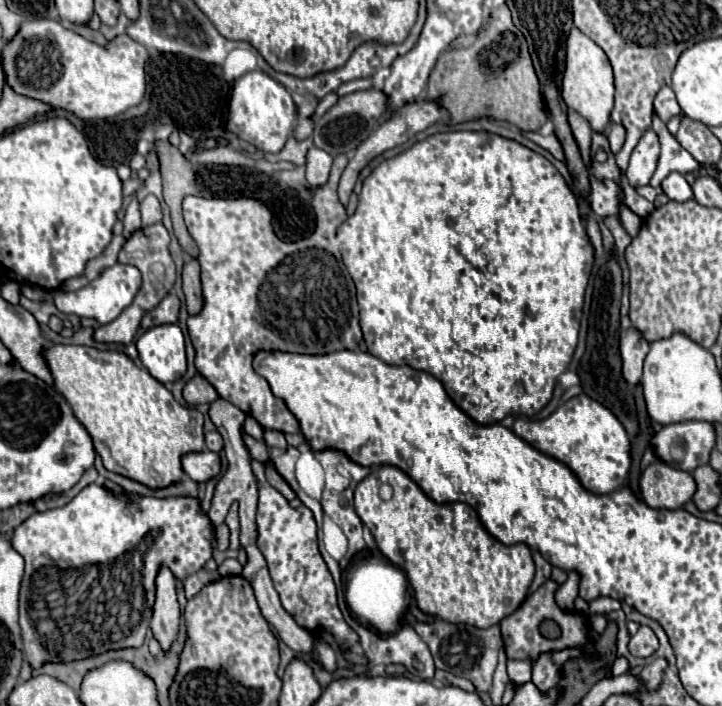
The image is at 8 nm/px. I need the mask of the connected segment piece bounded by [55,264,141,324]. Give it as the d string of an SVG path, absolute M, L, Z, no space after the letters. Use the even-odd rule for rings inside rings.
M115 264L111 268L105 268L99 278L91 280L87 286L75 290L75 292L59 292L55 296L55 306L63 314L75 314L81 318L95 318L99 324L107 324L115 320L125 306L131 304L133 296L137 294L137 288L141 286L141 274L135 266L129 264Z

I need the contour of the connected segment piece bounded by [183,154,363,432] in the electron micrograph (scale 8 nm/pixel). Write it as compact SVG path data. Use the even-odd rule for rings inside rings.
M341 154L333 160L331 176L327 184L307 190L309 204L315 210L315 230L309 238L297 242L283 242L273 232L271 208L261 198L199 198L187 196L183 200L185 224L199 246L201 284L203 284L203 308L199 314L187 318L189 334L197 350L197 370L215 386L219 396L245 414L253 416L263 428L279 432L299 432L297 420L285 408L283 400L277 400L261 376L253 370L251 358L257 350L283 350L299 354L329 354L335 350L357 350L363 340L359 328L359 310L355 300L355 284L347 274L341 256L335 248L335 230L345 222L347 214L337 196L339 176L347 166L347 156Z

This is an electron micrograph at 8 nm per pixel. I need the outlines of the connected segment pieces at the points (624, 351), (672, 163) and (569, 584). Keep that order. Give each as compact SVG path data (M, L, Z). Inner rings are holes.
M633 328L627 330L627 334L621 338L619 344L619 352L621 352L621 374L625 378L625 382L629 382L631 386L637 386L641 380L641 372L643 372L643 360L649 352L649 344L641 338L641 334Z
M653 116L653 126L651 126L661 142L661 158L659 158L659 166L649 182L649 186L659 188L661 180L671 174L671 172L679 172L679 174L687 174L687 172L695 172L699 168L699 162L685 150L681 148L681 144L677 144L677 140L669 134L665 122L661 122L657 116Z
M571 570L567 582L559 586L559 590L557 590L557 604L561 604L561 608L573 610L573 600L575 600L575 596L579 592L579 580L581 580L581 576L575 570Z

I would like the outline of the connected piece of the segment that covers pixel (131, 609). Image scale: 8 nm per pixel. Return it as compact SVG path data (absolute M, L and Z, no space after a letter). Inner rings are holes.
M89 484L61 508L29 516L19 528L15 528L11 546L25 558L25 576L19 594L19 622L23 652L25 658L29 658L31 668L41 668L47 662L67 664L71 660L85 660L109 650L139 648L151 620L157 568L167 564L174 577L184 581L185 576L201 570L211 558L211 536L213 530L209 518L199 512L197 500L157 500L137 498L133 494L117 498L99 484ZM109 590L117 590L117 610L109 608Z

